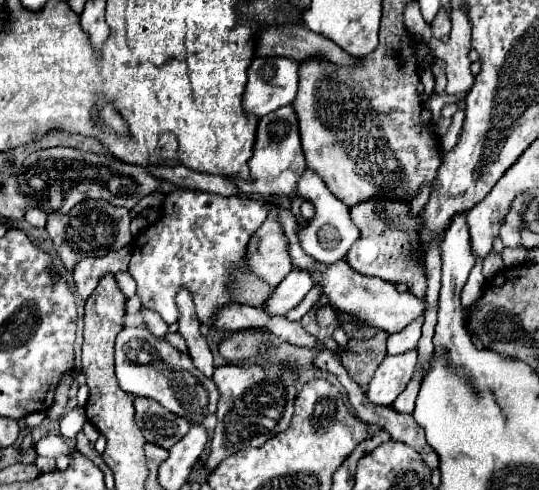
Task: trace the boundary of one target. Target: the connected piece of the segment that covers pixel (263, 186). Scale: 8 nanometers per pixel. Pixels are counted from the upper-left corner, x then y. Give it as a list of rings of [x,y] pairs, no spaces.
[[[291,105],[279,107],[277,111],[265,115],[265,119],[259,121],[257,141],[255,141],[253,157],[249,161],[249,171],[255,177],[255,181],[251,181],[251,183],[231,177],[233,183],[241,191],[245,191],[245,195],[271,197],[271,195],[291,195],[295,191],[297,181],[299,181],[301,173],[305,171],[305,157],[303,157],[303,149],[301,149],[297,115]]]

